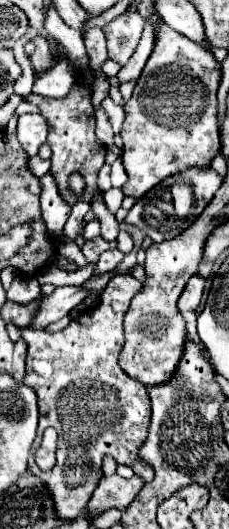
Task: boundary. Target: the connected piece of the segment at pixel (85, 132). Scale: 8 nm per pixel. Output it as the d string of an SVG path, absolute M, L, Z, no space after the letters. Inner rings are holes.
M74 82L72 90L68 92L68 96L64 98L46 98L40 94L28 94L24 96L24 102L36 104L40 108L40 114L46 118L48 122L48 144L52 148L52 168L50 172L56 178L60 196L72 206L78 200L84 202L92 202L92 194L98 192L96 186L96 174L98 170L104 166L104 154L106 154L106 146L96 138L94 134L94 126L96 126L96 108L90 100L90 88L82 86L80 82ZM74 172L78 172L86 186L84 192L80 196L76 196L70 188L68 188L68 176L72 176Z

